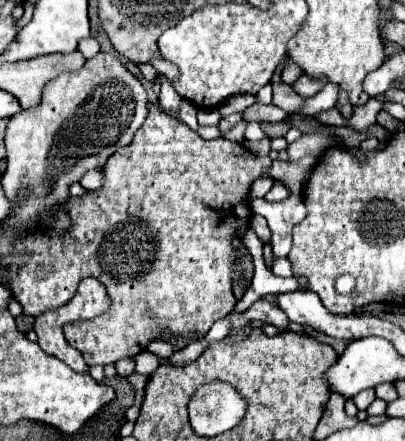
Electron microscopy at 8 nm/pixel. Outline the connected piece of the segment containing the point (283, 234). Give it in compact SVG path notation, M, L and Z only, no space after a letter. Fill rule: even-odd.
M289 197L279 203L269 203L265 199L251 199L251 209L257 215L263 215L271 227L271 247L273 257L285 257L291 249L291 229L307 217L305 203Z

